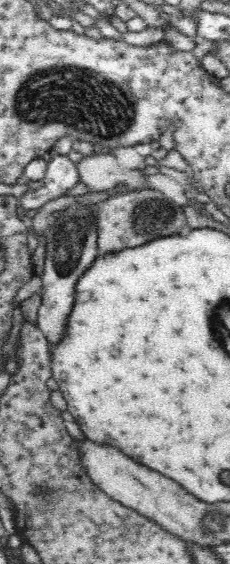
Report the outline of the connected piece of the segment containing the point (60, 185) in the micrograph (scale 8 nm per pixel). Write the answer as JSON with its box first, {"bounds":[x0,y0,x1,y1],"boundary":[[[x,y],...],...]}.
{"bounds":[21,155,81,214],"boundary":[[[56,155],[47,164],[47,171],[43,177],[42,186],[21,196],[22,206],[32,214],[48,202],[67,195],[81,178],[77,166],[68,156]]]}

